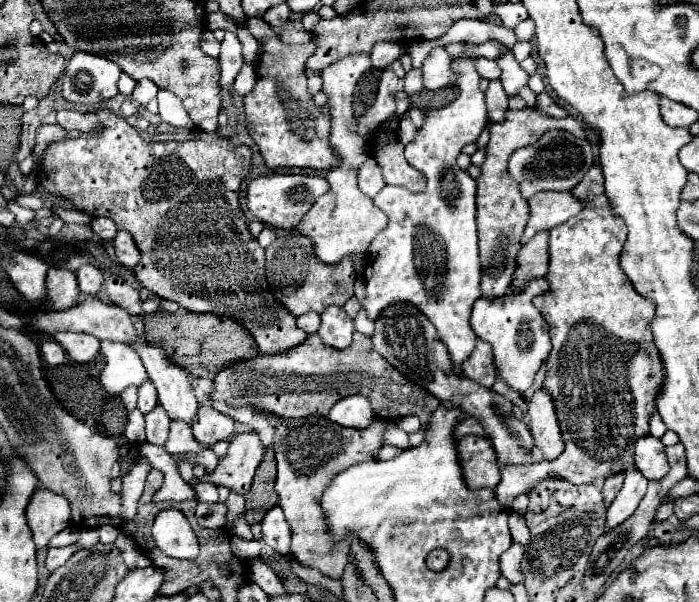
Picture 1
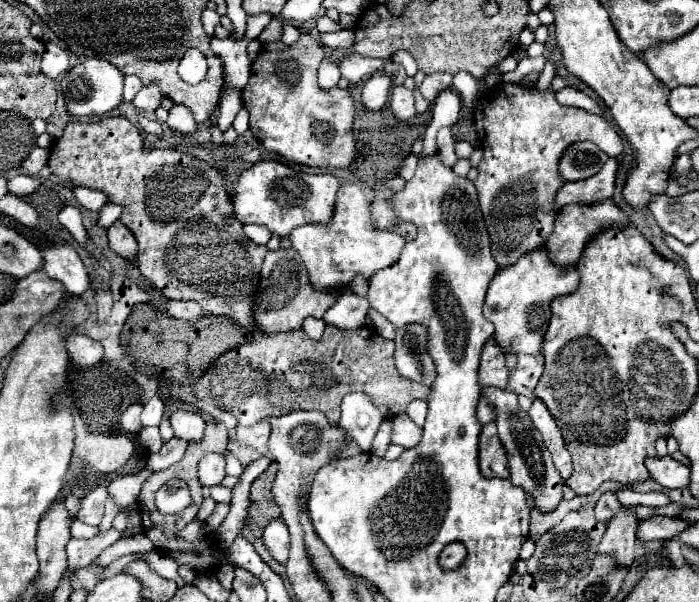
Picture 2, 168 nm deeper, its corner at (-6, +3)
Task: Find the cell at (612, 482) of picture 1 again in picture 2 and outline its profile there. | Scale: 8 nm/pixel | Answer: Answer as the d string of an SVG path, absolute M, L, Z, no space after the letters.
M605 492L605 494L597 500L597 504L595 504L595 518L597 518L597 522L609 524L611 516L615 516L615 512L619 512L619 508L621 508L621 504L619 504L619 500L615 498L615 494L613 494L613 492Z

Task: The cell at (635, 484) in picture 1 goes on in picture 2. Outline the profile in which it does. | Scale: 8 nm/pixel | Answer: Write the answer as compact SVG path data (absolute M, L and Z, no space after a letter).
M623 506L619 514L609 522L597 552L611 556L615 560L615 568L629 570L635 562L635 528L637 518L629 512L629 508Z

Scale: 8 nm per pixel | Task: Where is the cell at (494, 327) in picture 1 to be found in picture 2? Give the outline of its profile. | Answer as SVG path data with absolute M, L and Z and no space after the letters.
M543 246L531 250L527 256L521 256L515 264L501 268L485 298L483 314L489 322L495 324L495 342L503 348L503 352L525 352L525 354L537 354L543 346L543 334L547 330L551 312L549 304L553 298L571 294L579 286L579 272L575 264L567 268L559 268L559 264L551 264L547 260L547 252L543 252Z

